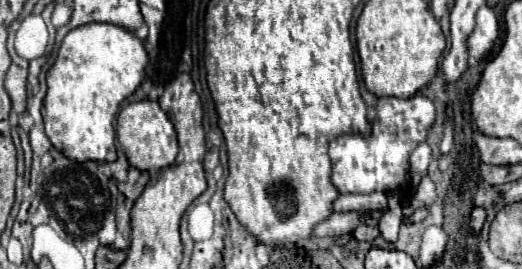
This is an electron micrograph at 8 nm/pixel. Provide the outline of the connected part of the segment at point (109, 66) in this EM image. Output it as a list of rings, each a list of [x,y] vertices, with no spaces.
[[[84,24],[70,30],[58,50],[52,68],[46,72],[46,96],[42,118],[52,146],[72,162],[116,160],[114,118],[120,102],[144,80],[148,54],[142,40],[114,24]]]

